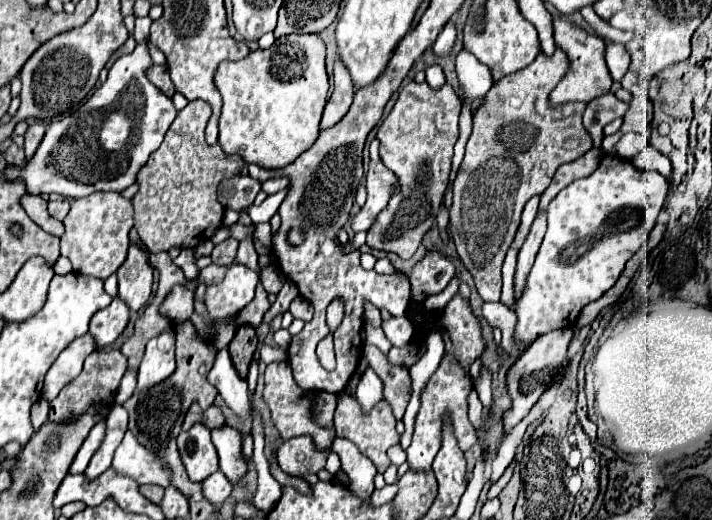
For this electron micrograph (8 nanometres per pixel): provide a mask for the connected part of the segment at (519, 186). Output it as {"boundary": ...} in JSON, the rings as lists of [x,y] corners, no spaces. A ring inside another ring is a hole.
{"boundary":[[[555,48],[551,56],[541,52],[523,70],[497,80],[473,114],[473,132],[453,182],[449,230],[457,254],[487,302],[501,298],[501,264],[527,200],[551,184],[561,164],[573,162],[593,148],[593,138],[583,126],[585,102],[567,104],[567,114],[557,114],[559,108],[547,104],[549,92],[567,74],[569,64],[569,56],[561,48]]]}

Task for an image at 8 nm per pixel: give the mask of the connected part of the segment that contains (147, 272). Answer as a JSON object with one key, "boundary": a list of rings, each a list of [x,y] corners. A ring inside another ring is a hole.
{"boundary":[[[131,244],[125,264],[117,270],[117,278],[119,298],[129,306],[133,314],[141,312],[151,298],[153,268],[147,262],[147,254],[139,246]]]}

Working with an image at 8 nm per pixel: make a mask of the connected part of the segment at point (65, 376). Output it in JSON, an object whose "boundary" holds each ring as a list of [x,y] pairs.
{"boundary":[[[89,334],[75,338],[47,370],[47,376],[43,382],[43,394],[41,394],[43,400],[51,402],[53,396],[57,396],[57,392],[61,392],[75,376],[79,376],[79,372],[83,370],[85,358],[93,350],[95,350],[95,344]]]}

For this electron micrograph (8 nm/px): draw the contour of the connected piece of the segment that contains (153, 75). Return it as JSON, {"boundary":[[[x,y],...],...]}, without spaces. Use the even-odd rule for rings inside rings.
{"boundary":[[[153,65],[148,69],[146,75],[148,79],[168,97],[171,98],[175,94],[176,89],[171,82],[166,66]]]}

